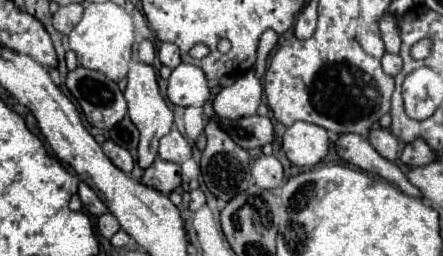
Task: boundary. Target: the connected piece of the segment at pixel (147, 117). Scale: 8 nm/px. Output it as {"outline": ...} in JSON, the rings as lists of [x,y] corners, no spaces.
{"outline":[[[132,60],[130,72],[128,72],[128,86],[124,90],[126,102],[128,102],[128,116],[140,130],[140,144],[138,144],[138,166],[142,170],[150,168],[152,162],[158,156],[158,142],[162,136],[166,136],[174,124],[172,110],[166,106],[166,100],[160,94],[160,88],[156,84],[156,72],[152,66],[146,66],[138,60]]]}

